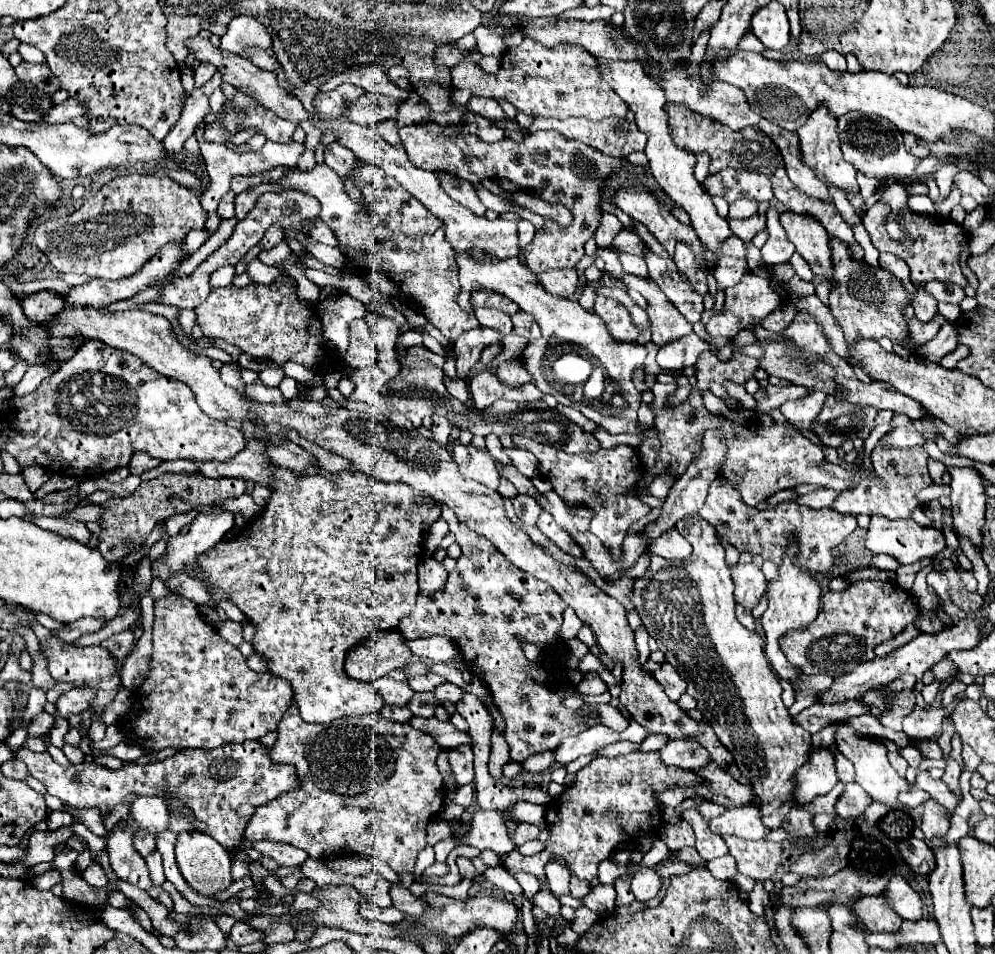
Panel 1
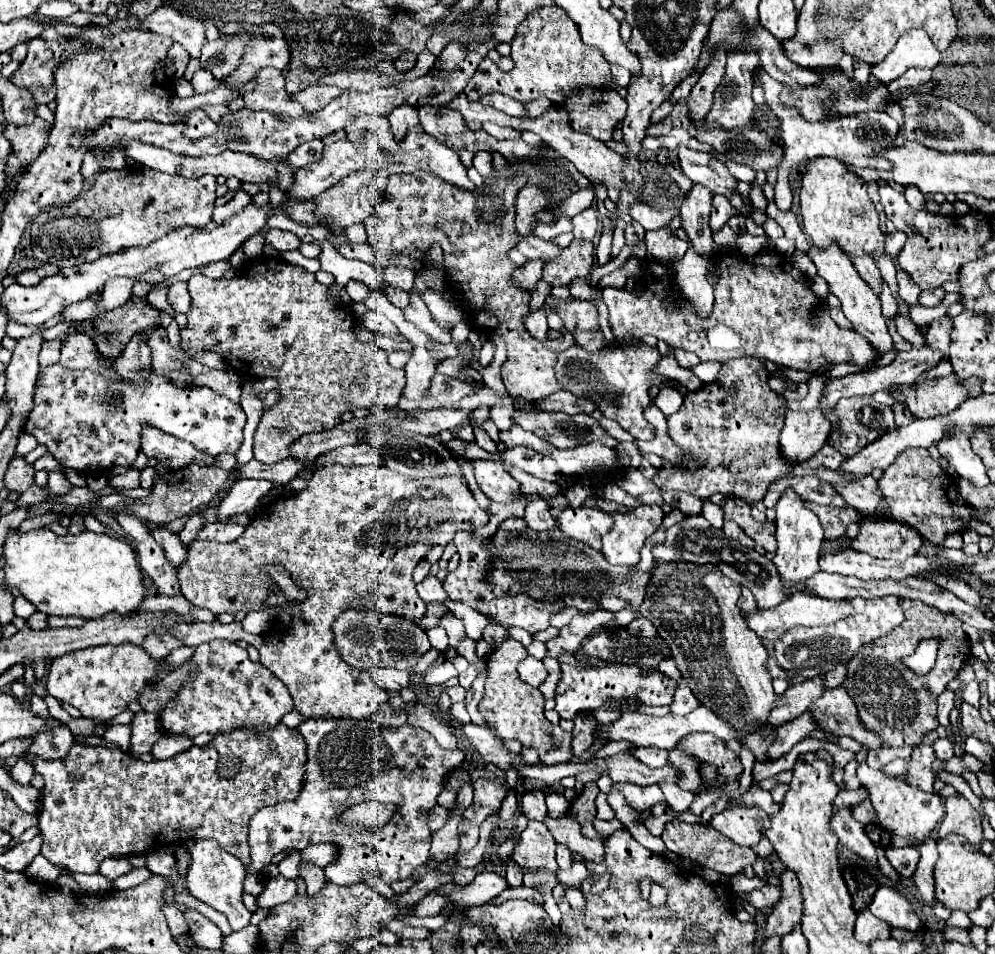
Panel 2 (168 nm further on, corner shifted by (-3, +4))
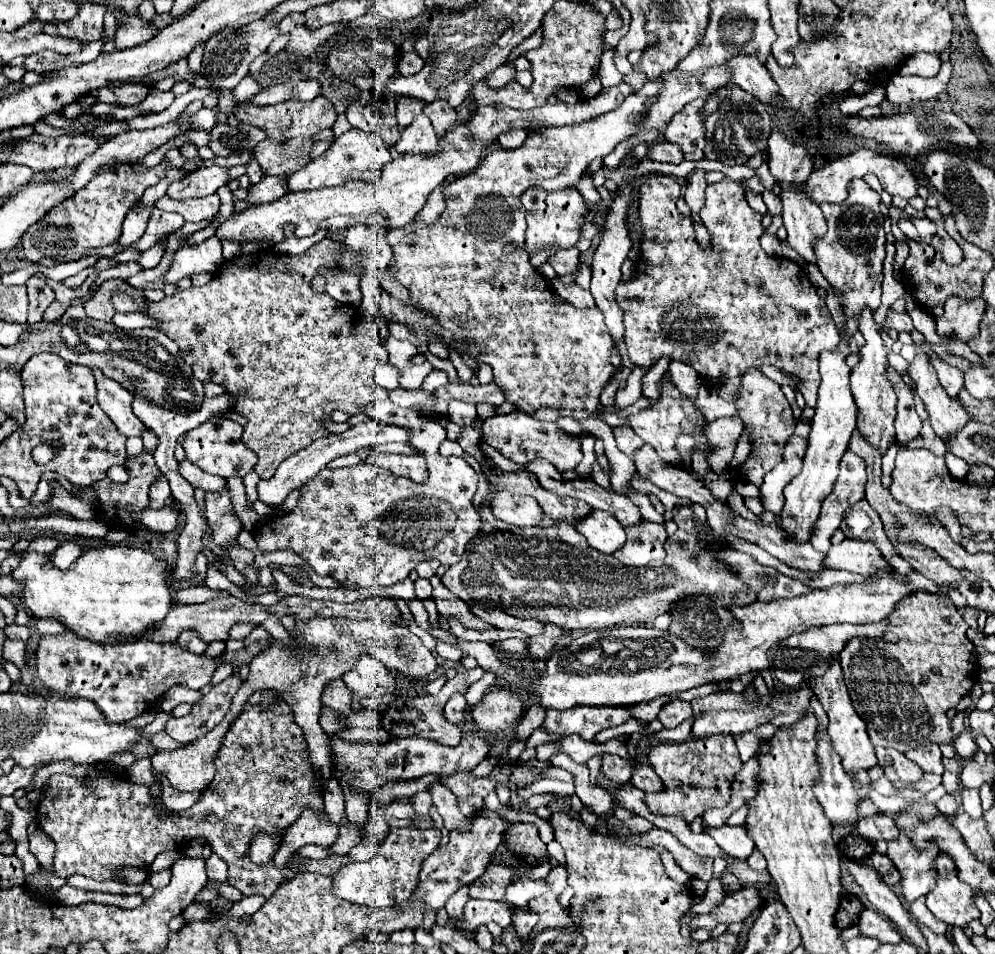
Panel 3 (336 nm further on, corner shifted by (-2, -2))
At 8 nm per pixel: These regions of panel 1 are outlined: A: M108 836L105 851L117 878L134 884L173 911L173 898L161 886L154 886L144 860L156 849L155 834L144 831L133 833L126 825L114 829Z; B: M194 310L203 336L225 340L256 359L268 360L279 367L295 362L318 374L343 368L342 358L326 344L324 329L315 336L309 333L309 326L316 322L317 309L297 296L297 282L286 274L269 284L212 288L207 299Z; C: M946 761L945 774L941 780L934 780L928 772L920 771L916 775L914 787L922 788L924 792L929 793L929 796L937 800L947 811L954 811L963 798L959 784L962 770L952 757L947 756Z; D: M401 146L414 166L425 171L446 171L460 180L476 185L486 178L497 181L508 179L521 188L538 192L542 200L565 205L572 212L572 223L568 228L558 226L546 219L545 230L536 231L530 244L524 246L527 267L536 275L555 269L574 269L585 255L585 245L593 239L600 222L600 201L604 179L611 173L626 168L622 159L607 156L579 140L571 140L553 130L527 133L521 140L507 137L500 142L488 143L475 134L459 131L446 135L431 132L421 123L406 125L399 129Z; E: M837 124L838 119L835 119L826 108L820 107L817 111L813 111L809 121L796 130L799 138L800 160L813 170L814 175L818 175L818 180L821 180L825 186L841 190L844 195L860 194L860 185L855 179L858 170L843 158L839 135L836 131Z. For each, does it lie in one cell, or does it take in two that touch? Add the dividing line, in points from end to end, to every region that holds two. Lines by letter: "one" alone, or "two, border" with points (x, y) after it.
A: two, border (134, 833), (133, 847), (143, 859)
B: one
C: two, border (942, 778), (948, 789), (960, 800)
D: one
E: one

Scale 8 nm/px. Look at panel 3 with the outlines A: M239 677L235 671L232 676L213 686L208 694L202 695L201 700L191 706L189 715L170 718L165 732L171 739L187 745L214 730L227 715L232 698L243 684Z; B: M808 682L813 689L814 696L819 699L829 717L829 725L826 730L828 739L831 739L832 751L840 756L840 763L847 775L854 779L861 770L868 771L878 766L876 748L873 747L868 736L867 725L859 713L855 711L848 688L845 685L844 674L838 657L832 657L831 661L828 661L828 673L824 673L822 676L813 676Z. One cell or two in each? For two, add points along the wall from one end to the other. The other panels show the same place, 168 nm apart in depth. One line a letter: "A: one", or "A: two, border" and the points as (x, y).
A: one
B: one

